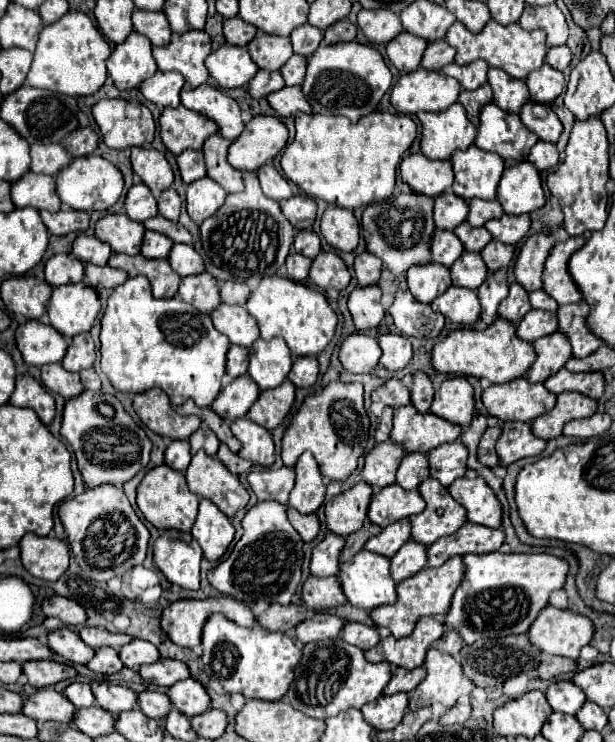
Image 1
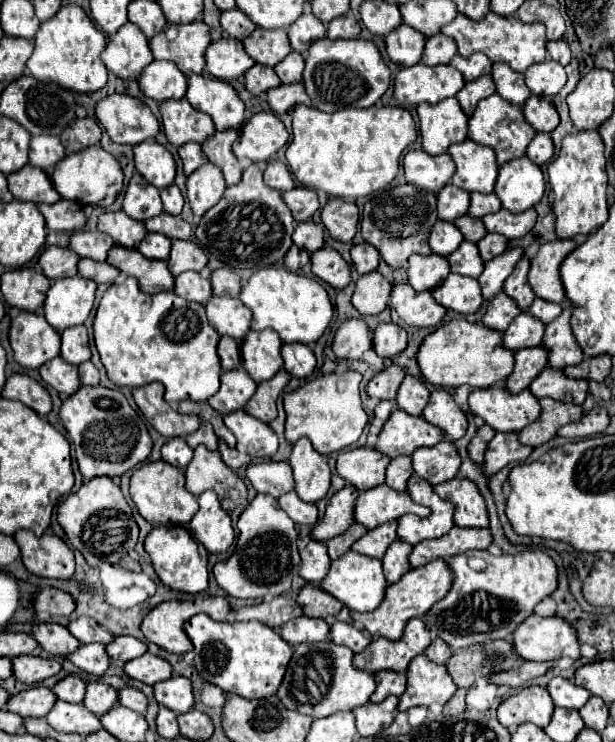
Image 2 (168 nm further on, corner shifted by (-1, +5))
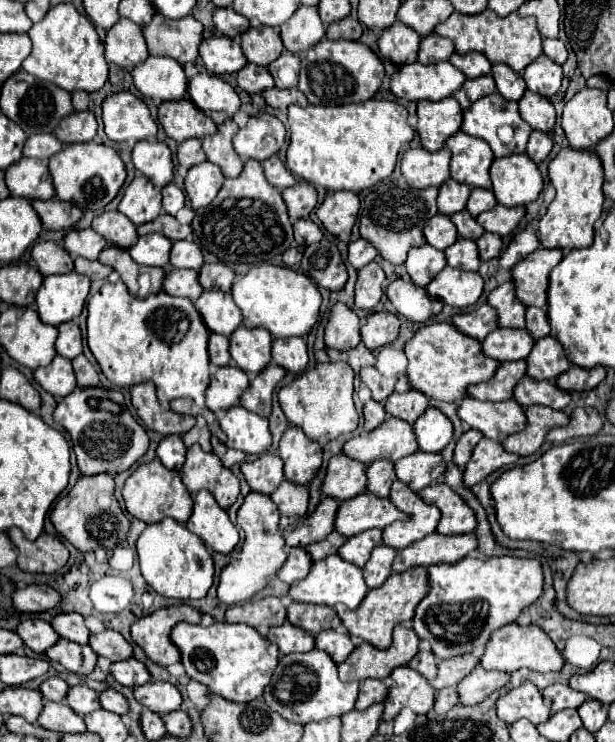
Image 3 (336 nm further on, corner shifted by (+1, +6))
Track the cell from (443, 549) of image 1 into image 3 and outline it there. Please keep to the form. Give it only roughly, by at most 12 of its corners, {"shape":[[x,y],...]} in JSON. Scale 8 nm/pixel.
{"shape":[[437,532],[397,552],[393,572],[453,564],[477,548],[473,534]]}

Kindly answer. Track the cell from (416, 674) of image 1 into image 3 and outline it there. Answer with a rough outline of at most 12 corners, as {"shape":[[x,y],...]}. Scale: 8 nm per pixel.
{"shape":[[363,680],[355,708],[383,702],[383,680]]}

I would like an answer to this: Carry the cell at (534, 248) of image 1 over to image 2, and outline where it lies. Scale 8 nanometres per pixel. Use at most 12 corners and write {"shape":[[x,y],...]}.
{"shape":[[531,259],[515,265],[503,291],[527,311],[535,293],[527,283]]}

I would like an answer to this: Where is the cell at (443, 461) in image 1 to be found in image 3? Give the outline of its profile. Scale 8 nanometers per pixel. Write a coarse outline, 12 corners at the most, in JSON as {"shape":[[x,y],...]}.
{"shape":[[415,452],[395,462],[413,492],[443,478],[441,454]]}

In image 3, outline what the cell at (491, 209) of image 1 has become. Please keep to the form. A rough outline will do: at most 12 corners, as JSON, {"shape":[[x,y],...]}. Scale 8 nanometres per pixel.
{"shape":[[473,188],[467,210],[473,216],[491,210],[497,200],[491,190]]}

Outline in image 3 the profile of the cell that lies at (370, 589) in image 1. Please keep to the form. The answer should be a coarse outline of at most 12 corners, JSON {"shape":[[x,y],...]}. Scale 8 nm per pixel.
{"shape":[[337,554],[313,562],[289,586],[305,604],[357,608],[367,594],[363,570]]}

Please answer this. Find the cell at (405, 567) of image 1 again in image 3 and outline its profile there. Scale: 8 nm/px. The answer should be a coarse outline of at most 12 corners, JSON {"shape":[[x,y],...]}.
{"shape":[[377,546],[363,566],[365,584],[379,588],[389,578],[397,550]]}

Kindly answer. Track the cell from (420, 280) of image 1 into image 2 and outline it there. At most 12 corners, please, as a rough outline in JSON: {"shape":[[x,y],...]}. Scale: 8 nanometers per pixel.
{"shape":[[435,253],[409,257],[409,283],[431,291],[449,275]]}

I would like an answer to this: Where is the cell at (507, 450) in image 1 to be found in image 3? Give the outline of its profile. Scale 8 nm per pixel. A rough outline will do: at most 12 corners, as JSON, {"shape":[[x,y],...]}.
{"shape":[[481,438],[465,466],[463,484],[471,488],[519,456],[499,442]]}

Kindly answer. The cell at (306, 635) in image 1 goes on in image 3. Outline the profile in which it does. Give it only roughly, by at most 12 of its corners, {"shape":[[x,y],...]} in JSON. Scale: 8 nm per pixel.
{"shape":[[285,622],[265,636],[281,654],[309,652],[315,638]]}

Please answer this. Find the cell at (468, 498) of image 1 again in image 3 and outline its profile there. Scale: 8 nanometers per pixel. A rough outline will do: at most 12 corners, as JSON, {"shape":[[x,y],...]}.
{"shape":[[447,484],[417,494],[441,510],[437,534],[475,530],[473,510]]}

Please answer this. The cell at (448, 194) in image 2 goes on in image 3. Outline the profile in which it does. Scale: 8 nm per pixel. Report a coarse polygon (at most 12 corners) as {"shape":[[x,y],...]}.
{"shape":[[455,180],[439,188],[439,212],[451,216],[465,208],[471,188]]}

